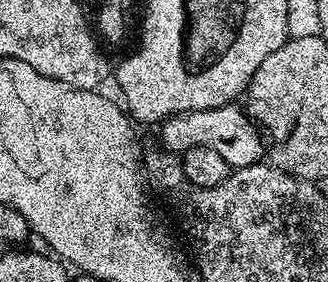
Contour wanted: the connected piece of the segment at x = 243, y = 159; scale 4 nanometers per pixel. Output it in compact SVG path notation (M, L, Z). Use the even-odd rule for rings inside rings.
M230 103L207 111L176 113L175 116L160 122L160 144L169 152L178 155L186 153L191 147L211 147L211 151L223 155L223 159L227 159L227 163L233 169L256 165L263 157L263 145L261 149L263 133L255 124L254 118L244 108L241 110L236 109L237 107L236 104Z

